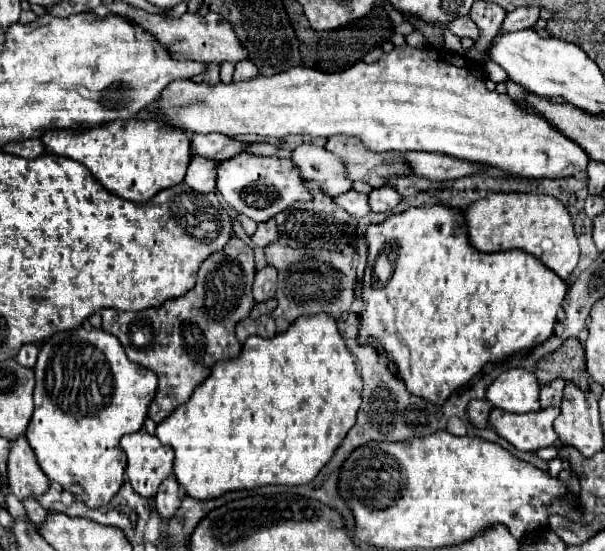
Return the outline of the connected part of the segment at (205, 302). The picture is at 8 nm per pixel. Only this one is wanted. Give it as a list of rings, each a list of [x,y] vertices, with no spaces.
[[[231,236],[227,248],[213,252],[203,260],[197,284],[185,296],[141,312],[119,312],[115,308],[101,310],[103,330],[119,338],[129,360],[159,376],[157,394],[147,410],[153,422],[159,424],[179,404],[187,402],[193,388],[209,376],[209,370],[217,360],[239,356],[241,344],[235,336],[235,324],[247,318],[255,304],[251,294],[253,276],[253,250],[237,236]]]

